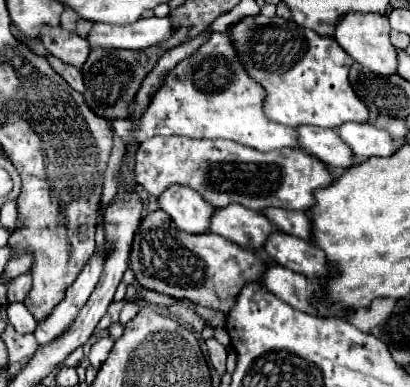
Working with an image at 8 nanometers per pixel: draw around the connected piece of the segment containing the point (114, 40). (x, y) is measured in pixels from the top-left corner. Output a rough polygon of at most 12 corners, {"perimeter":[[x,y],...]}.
{"perimeter":[[168,17],[94,23],[90,47],[146,49],[170,37]]}

